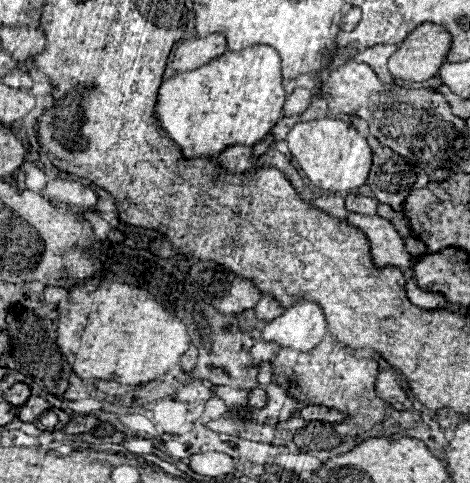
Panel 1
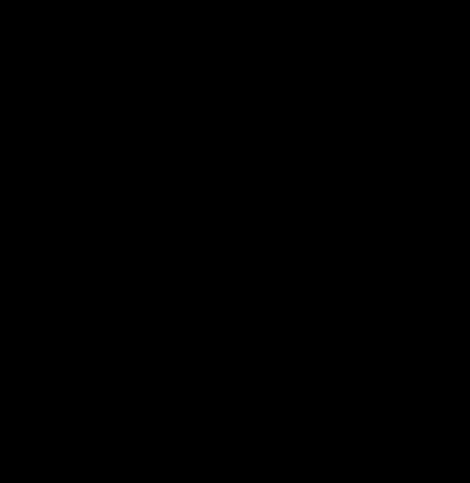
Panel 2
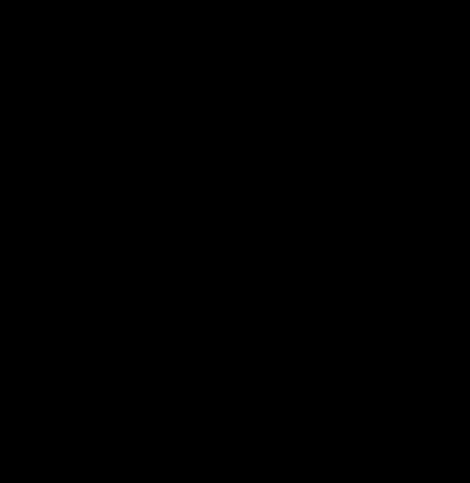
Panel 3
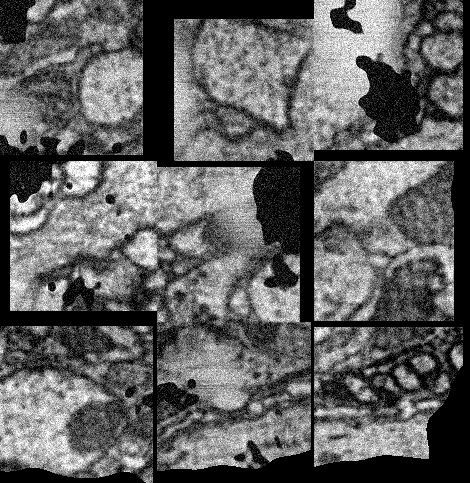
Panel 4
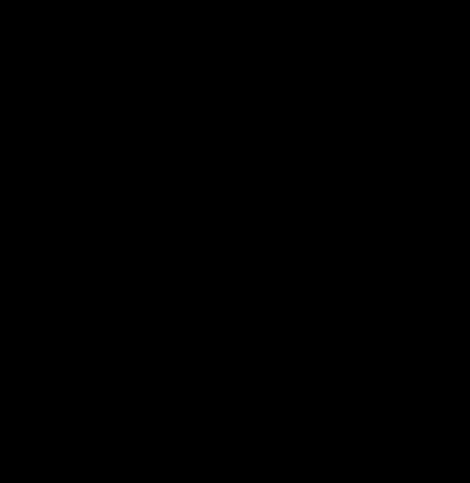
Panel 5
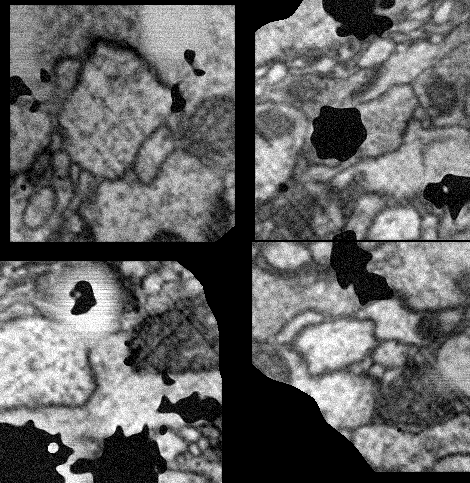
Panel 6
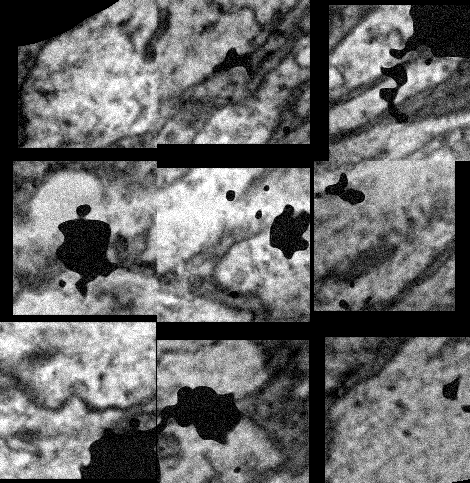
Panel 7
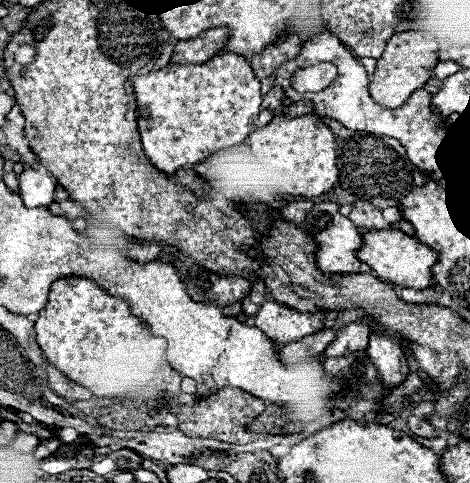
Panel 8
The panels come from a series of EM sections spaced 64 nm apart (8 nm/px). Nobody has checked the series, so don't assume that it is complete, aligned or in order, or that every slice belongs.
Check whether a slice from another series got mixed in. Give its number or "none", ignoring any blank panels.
7

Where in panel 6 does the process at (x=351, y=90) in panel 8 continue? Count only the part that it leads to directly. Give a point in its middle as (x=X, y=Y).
(x=382, y=446)

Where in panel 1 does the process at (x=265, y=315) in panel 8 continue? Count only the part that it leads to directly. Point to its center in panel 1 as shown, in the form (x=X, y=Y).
(x=300, y=328)

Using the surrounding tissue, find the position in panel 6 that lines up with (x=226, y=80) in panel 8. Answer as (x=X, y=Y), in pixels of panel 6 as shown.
(x=111, y=152)

